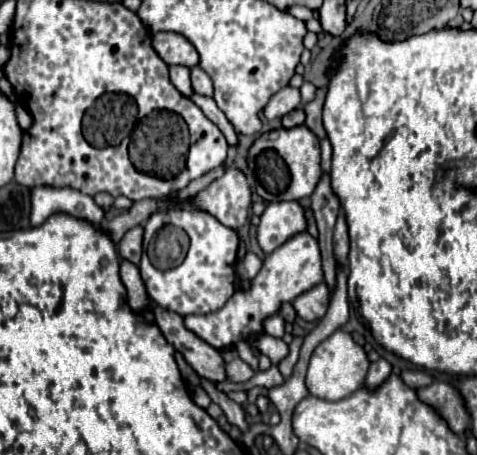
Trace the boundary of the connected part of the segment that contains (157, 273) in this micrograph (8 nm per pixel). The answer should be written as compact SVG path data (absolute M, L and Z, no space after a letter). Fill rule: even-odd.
M183 206L183 208L169 208L163 214L155 214L149 220L149 224L144 226L143 244L145 244L145 234L147 238L153 238L153 232L157 232L157 228L161 228L161 224L165 222L171 226L183 228L191 240L191 248L185 260L171 270L159 270L149 262L147 256L141 256L139 271L151 300L159 304L161 308L173 310L181 316L209 314L223 308L227 300L231 298L231 294L235 294L237 290L237 274L235 274L237 244L239 244L237 232L223 226L219 220L215 220L207 212Z

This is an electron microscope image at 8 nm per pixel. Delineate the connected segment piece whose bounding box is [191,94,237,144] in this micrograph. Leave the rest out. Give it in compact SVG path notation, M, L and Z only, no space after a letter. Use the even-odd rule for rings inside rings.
M193 94L191 96L191 100L203 110L203 114L211 120L211 122L215 122L217 124L217 128L225 134L225 138L227 138L227 142L229 144L237 144L237 134L235 134L235 128L231 126L231 122L227 122L227 118L225 118L225 114L215 106L215 100L213 98L207 98L207 96L199 96L199 94Z

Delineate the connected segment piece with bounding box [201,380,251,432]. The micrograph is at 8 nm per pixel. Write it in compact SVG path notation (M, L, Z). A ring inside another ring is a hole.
M201 380L201 386L207 390L207 394L211 396L211 400L217 402L217 404L223 408L223 412L225 412L225 416L227 416L227 420L229 420L231 424L239 426L241 432L247 432L247 430L251 428L249 422L247 422L247 416L245 416L243 408L241 408L239 404L235 404L233 400L229 400L227 394L215 390L215 384L213 384L213 382L209 382L209 380Z

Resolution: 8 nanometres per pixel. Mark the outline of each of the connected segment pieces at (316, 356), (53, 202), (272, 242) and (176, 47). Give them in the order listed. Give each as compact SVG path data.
M335 330L327 340L323 340L311 354L309 368L307 368L307 390L309 394L323 398L323 400L343 400L349 398L353 392L363 388L363 374L367 374L367 366L371 366L363 346L359 346L351 334L343 330Z
M41 186L31 192L31 224L43 224L51 214L65 212L75 218L83 218L99 226L103 220L103 210L95 204L95 200L79 190L71 188L49 188Z
M271 202L259 222L257 240L265 254L307 230L305 208L299 202Z
M157 32L157 34L153 34L153 46L155 46L155 52L169 66L171 64L183 64L183 66L193 68L199 62L197 50L181 34L175 34L175 32Z

